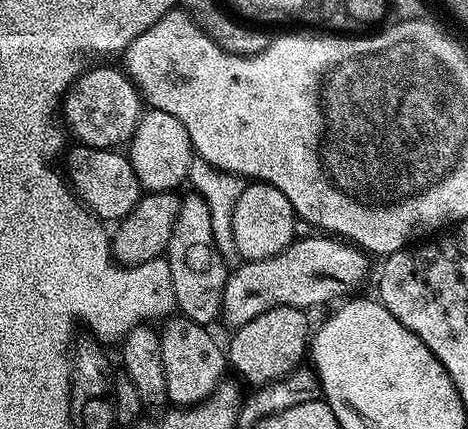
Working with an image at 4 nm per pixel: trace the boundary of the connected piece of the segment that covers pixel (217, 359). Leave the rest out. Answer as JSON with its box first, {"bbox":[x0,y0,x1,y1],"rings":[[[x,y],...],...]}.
{"bbox":[160,317,227,407],"rings":[[[177,317],[160,335],[160,359],[165,373],[167,400],[176,407],[192,407],[207,400],[216,390],[224,369],[227,370],[227,354],[208,333],[207,328],[194,324],[184,317]]]}

